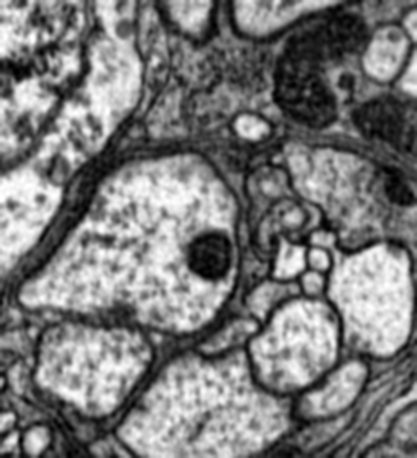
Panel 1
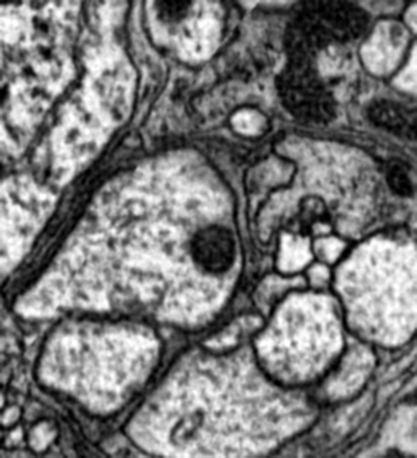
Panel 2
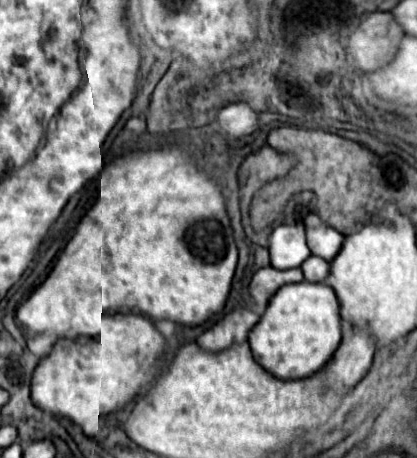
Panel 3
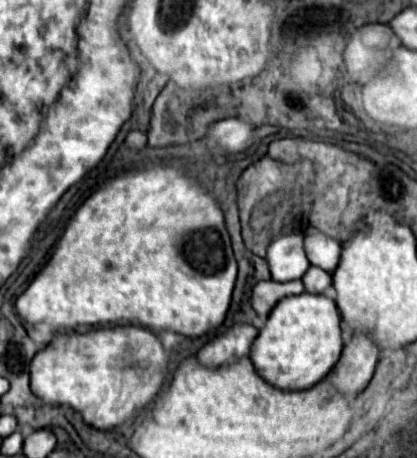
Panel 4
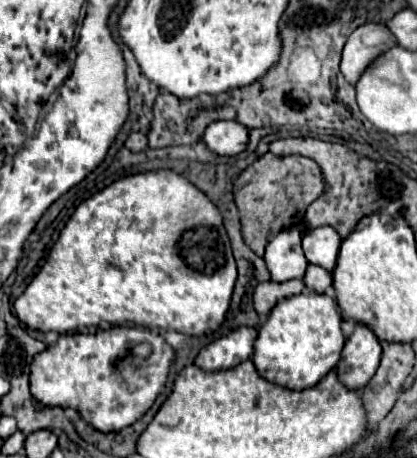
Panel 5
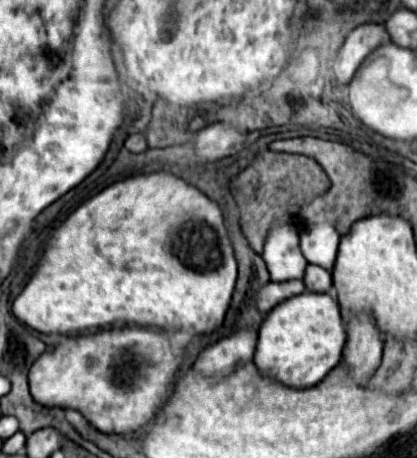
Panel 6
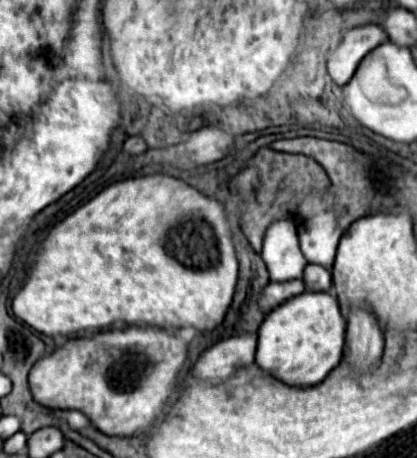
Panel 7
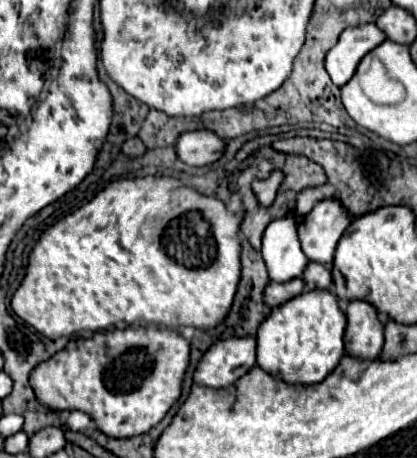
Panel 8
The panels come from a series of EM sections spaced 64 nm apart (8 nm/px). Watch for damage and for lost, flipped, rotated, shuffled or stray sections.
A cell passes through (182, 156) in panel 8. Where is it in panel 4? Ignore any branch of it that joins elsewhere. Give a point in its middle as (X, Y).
(230, 135)

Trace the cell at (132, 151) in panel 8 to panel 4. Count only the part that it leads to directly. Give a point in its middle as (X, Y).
(137, 140)

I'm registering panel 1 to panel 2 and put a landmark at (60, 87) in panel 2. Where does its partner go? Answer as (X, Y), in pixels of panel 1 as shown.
(65, 80)

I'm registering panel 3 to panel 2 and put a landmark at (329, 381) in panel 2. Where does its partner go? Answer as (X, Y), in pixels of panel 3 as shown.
(324, 376)

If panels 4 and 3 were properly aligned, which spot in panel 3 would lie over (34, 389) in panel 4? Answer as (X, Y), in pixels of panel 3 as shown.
(34, 401)

